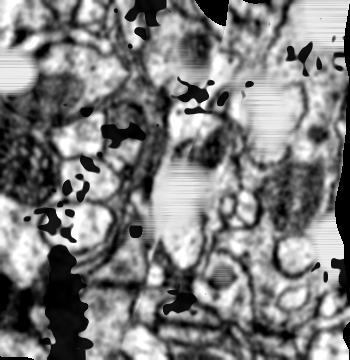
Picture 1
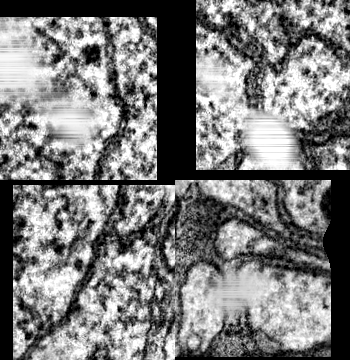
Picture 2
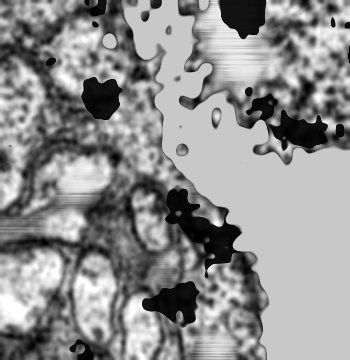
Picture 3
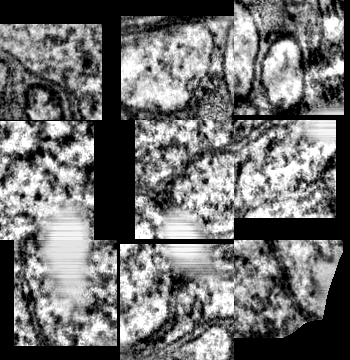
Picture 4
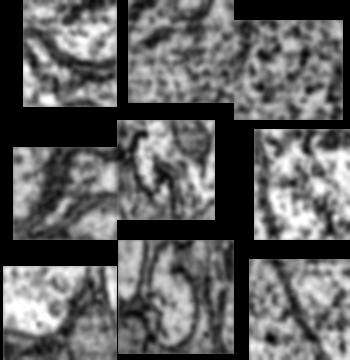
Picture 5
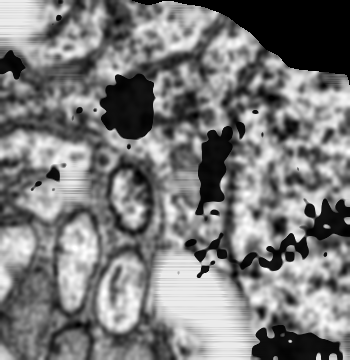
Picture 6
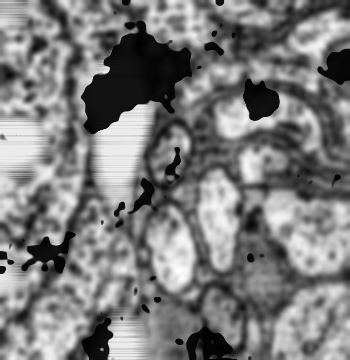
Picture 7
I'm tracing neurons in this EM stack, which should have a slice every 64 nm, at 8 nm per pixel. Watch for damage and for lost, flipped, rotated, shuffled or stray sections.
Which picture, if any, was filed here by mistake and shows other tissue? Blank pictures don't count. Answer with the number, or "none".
1

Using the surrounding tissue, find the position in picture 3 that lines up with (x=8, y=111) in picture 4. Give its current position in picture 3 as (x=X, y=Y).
(x=111, y=206)

